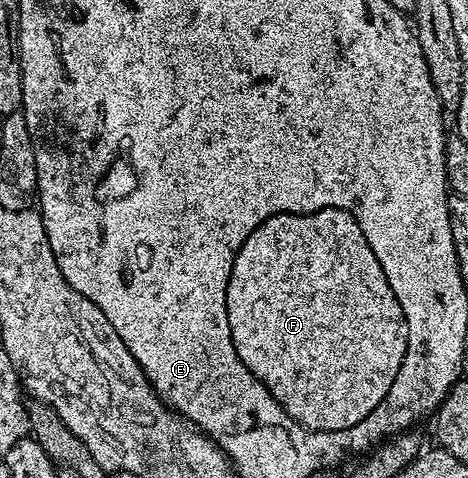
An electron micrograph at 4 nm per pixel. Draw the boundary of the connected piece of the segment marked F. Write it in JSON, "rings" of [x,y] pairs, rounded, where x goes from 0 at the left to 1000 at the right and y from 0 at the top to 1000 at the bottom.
{"rings":[[[692,433],[654,450],[581,450],[541,481],[528,504],[519,504],[485,588],[485,680],[494,680],[494,713],[511,755],[528,764],[532,778],[573,814],[594,847],[654,902],[739,902],[774,885],[812,843],[823,841],[835,805],[844,805],[844,789],[853,789],[853,772],[870,738],[865,657],[827,579],[793,513],[784,513],[784,496],[776,496],[776,479],[767,479],[759,454],[714,433]]]}

